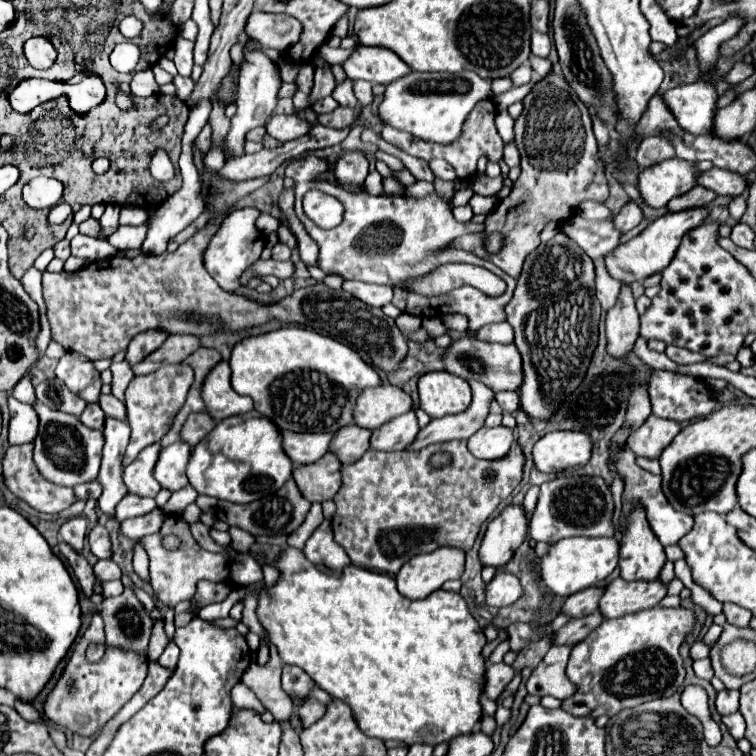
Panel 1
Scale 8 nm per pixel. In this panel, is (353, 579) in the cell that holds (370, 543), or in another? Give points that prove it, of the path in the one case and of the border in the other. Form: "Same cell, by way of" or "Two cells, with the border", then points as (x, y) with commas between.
Two cells, with the border (351, 565), (359, 566), (360, 568), (366, 570), (371, 570), (374, 572), (389, 574), (390, 576), (393, 576)

